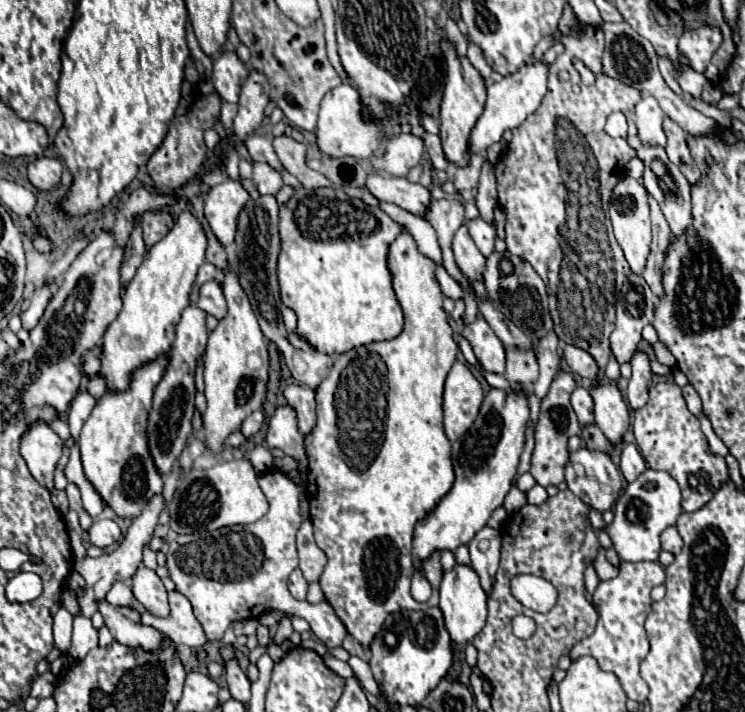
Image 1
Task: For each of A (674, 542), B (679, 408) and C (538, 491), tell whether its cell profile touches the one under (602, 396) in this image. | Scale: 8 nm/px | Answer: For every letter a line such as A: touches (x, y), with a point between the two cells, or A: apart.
A: apart
B: touches (630, 424)
C: apart

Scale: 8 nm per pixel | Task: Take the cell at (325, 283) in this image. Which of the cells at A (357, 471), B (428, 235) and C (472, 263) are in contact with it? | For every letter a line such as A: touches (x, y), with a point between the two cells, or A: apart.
A: touches (395, 296)
B: touches (390, 216)
C: apart

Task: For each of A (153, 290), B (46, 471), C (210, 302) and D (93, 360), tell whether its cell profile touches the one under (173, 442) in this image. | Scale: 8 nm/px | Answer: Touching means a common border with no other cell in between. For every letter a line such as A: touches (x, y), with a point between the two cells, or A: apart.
A: touches (175, 326)
B: apart
C: touches (201, 308)
D: apart

